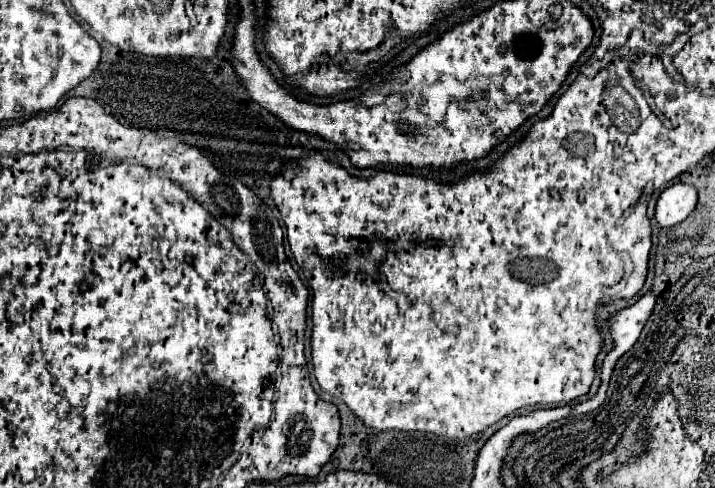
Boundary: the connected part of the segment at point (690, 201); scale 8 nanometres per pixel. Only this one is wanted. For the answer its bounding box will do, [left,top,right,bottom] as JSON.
[655,184,697,226]

